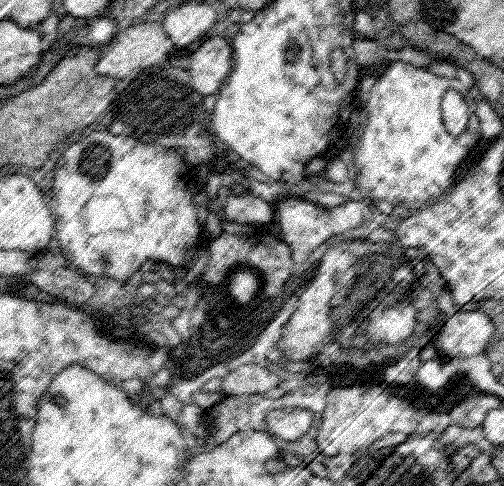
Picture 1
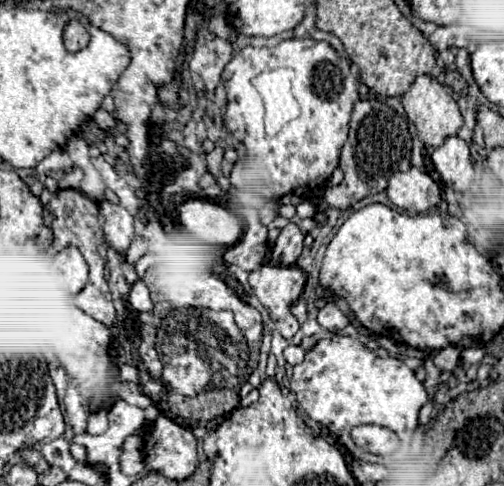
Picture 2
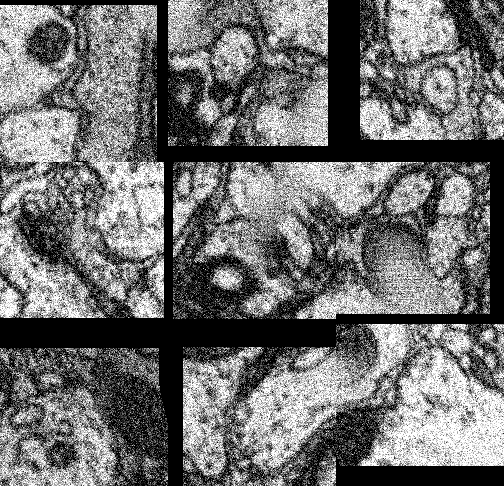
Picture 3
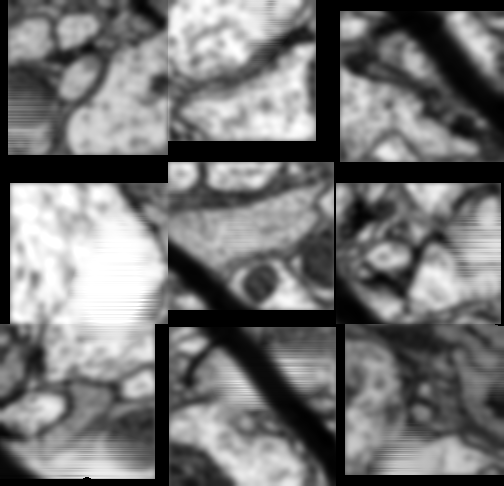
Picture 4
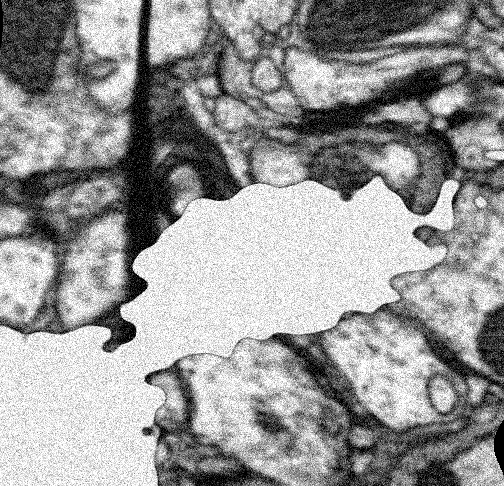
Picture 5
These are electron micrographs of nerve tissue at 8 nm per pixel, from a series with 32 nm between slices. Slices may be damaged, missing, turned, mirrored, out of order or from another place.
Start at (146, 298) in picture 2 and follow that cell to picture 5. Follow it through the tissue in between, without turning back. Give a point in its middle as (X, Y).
(287, 136)

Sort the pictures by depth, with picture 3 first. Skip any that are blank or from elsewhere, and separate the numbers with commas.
3, 1, 5, 4, 2

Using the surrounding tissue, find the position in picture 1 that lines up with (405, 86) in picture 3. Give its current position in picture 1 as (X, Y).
(301, 455)

